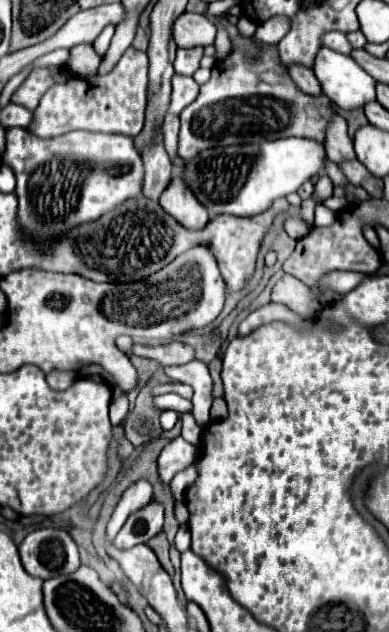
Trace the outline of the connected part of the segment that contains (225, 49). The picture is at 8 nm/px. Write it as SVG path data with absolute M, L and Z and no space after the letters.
M213 21L217 27L217 37L215 37L215 47L217 47L217 59L225 59L231 51L231 39L227 37L227 29L219 25L219 21Z

